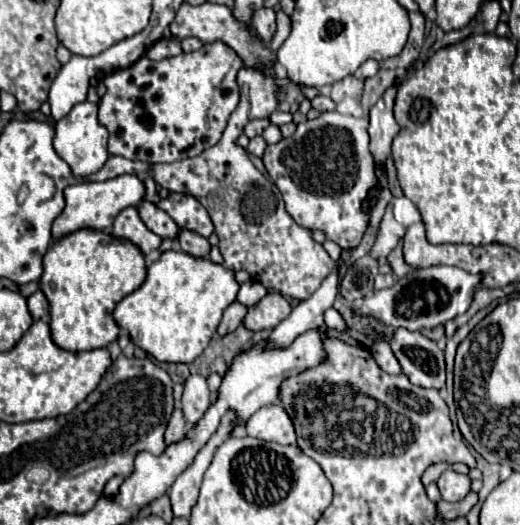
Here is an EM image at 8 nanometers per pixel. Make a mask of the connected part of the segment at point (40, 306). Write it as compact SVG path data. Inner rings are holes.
M40 290L28 298L28 310L30 310L34 320L46 320L46 322L50 320L48 300L46 300L46 296Z

